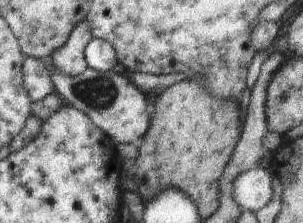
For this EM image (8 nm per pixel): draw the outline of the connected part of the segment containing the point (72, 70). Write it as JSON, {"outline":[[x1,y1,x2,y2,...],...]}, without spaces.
{"outline":[[83,21,83,25,75,29,75,37,71,37,71,41,67,40,67,45,63,45,63,49,59,48,59,53,51,57,51,67,65,75,74,76,85,72,89,67,86,62,85,49,92,39,90,27,87,21]]}

